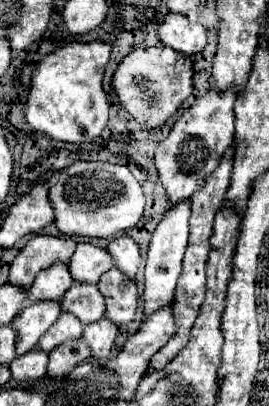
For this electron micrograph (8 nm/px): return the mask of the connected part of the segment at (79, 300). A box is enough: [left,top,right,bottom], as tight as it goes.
[61,284,105,324]

